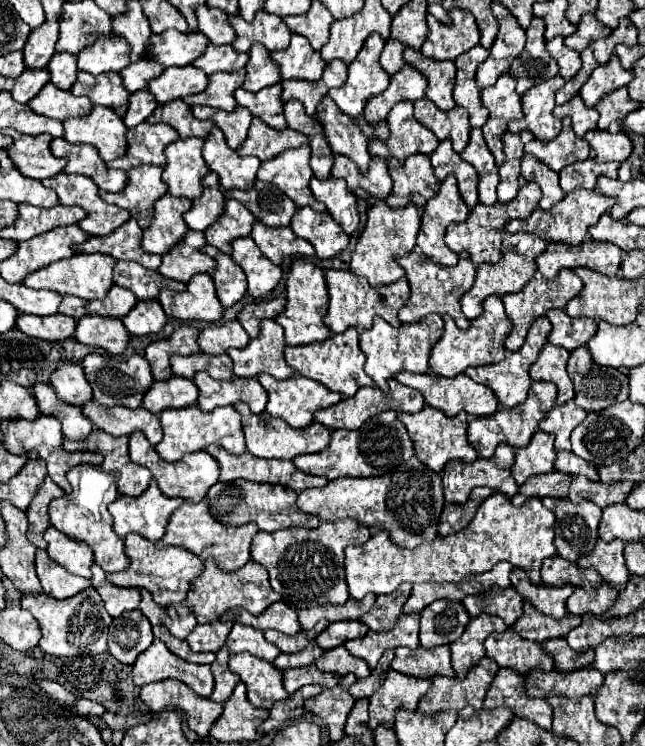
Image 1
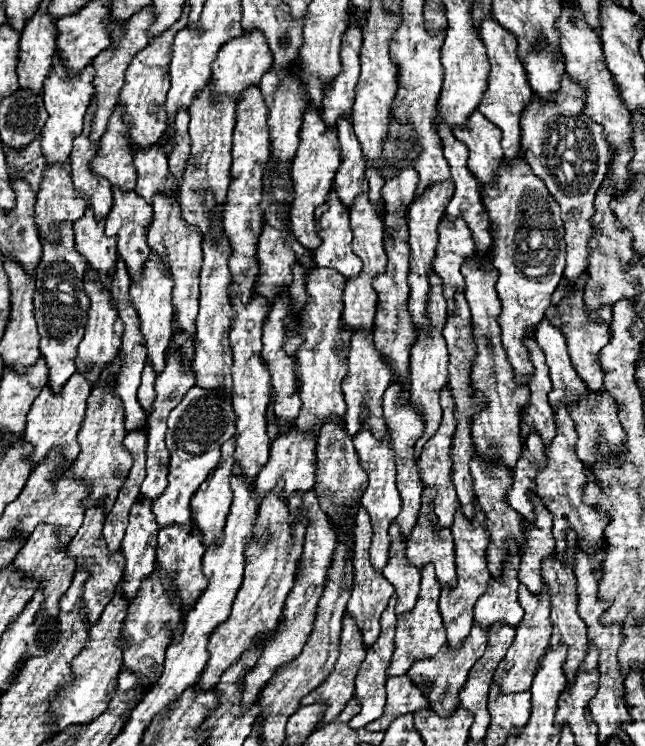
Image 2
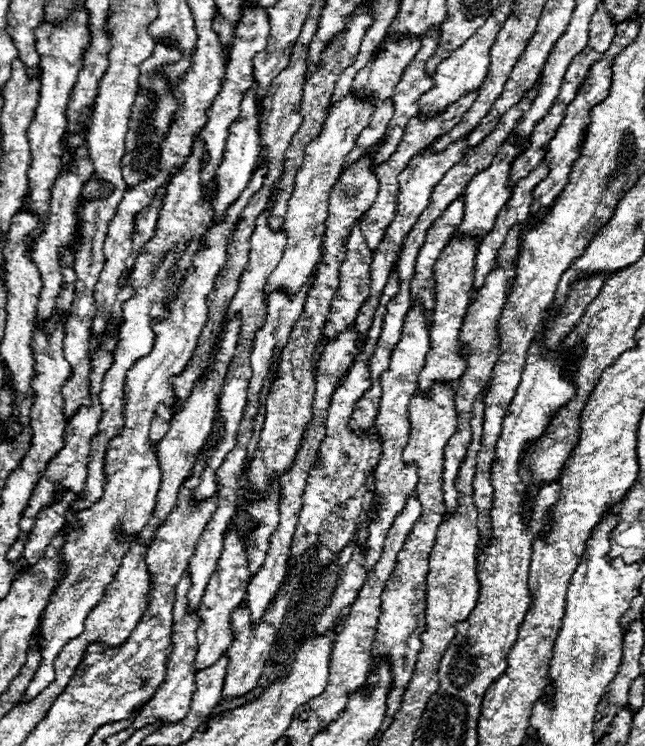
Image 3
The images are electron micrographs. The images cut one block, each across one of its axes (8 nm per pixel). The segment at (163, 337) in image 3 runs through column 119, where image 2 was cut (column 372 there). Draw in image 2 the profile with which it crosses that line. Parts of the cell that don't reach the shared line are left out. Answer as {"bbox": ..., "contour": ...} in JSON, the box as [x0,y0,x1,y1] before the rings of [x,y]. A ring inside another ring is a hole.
{"bbox":[354,432,402,572],"contour":[[[358,432],[354,438],[354,446],[356,446],[356,454],[360,458],[360,466],[362,470],[368,474],[368,486],[366,492],[360,500],[360,506],[364,506],[372,518],[372,528],[374,528],[374,536],[372,536],[372,548],[370,548],[370,562],[372,568],[376,572],[382,572],[388,560],[388,546],[390,546],[390,538],[388,538],[388,528],[392,524],[392,520],[396,520],[396,516],[400,514],[400,506],[402,500],[398,496],[396,490],[396,482],[394,482],[394,452],[388,440],[388,434],[384,436],[384,440],[376,440],[370,432]]]}

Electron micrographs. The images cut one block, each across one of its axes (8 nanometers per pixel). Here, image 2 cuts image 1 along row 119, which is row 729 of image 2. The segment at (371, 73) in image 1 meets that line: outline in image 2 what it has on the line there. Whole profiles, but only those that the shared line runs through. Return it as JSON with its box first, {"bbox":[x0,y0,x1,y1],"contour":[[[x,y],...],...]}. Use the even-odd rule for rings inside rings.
{"bbox":[348,594,396,730],"contour":[[[396,594],[388,602],[388,608],[382,612],[382,622],[380,622],[382,624],[382,632],[380,632],[380,638],[376,640],[376,644],[372,644],[366,650],[366,660],[360,664],[360,672],[358,672],[358,678],[356,678],[356,692],[354,692],[354,698],[360,700],[360,712],[348,722],[348,726],[352,730],[364,728],[368,722],[378,720],[384,714],[384,708],[386,708],[386,692],[384,692],[384,688],[386,688],[386,678],[388,678],[386,670],[388,670],[392,654],[394,654],[394,632],[396,632],[394,606],[396,606]]]}

